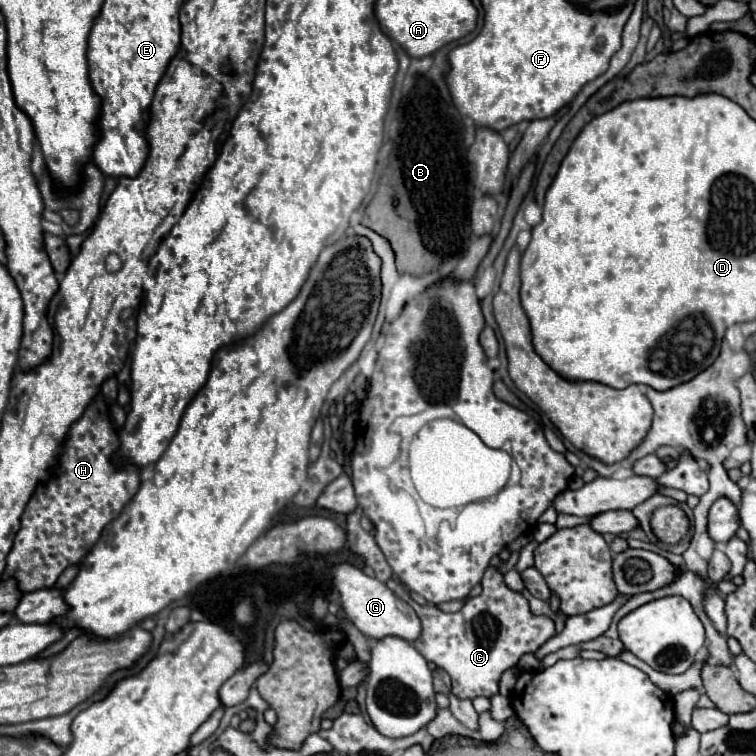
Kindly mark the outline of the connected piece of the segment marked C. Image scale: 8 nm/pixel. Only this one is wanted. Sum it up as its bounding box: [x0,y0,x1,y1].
[386,567,556,699]

